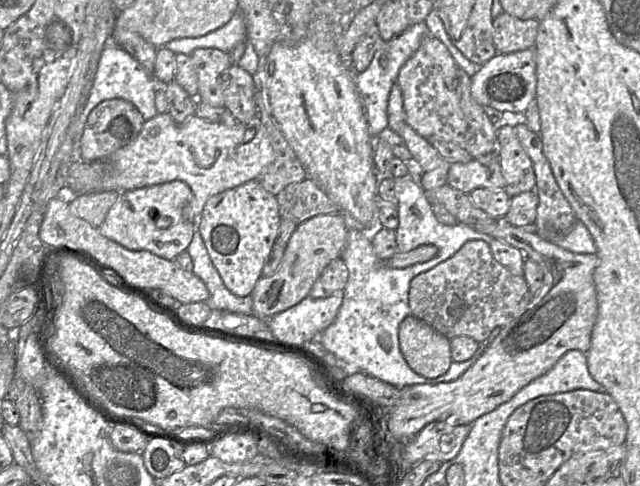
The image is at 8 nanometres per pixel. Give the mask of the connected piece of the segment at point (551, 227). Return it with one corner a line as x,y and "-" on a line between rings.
525,122
516,123
514,128
522,147
532,161
536,176
535,191
538,196
538,206
533,229
541,238
558,245
575,225
577,217
570,203
562,193
554,177
550,163
544,155
540,135
530,130

